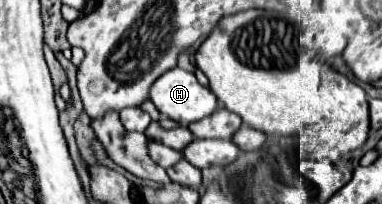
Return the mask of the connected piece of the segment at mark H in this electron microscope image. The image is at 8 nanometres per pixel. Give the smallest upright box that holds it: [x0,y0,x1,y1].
[150,68,218,126]

